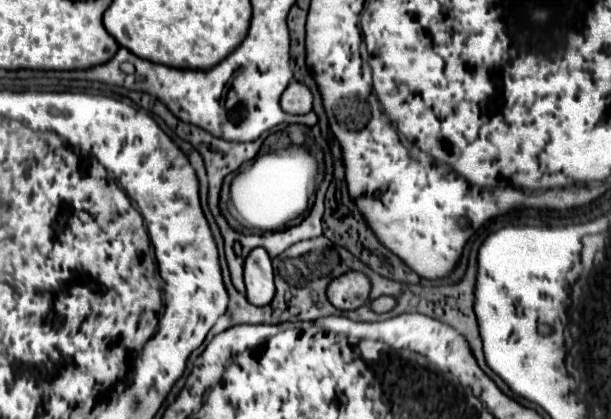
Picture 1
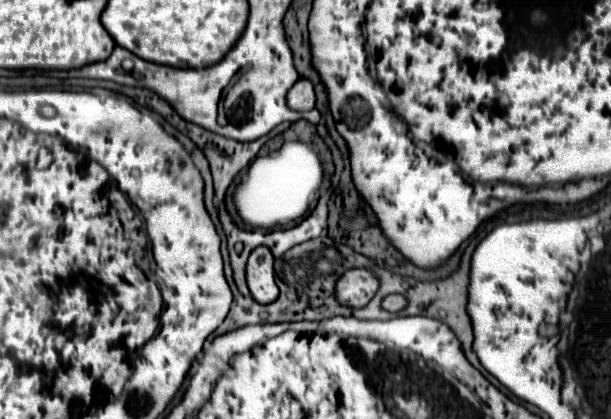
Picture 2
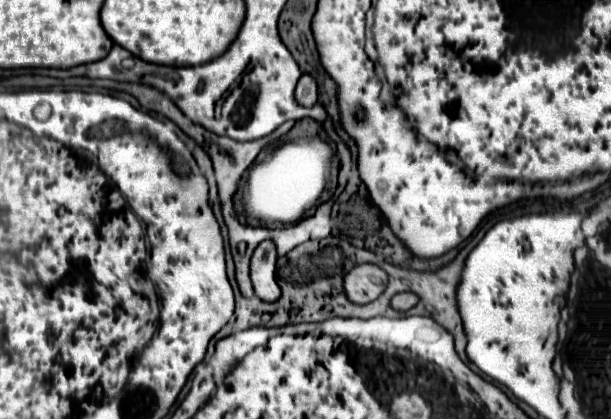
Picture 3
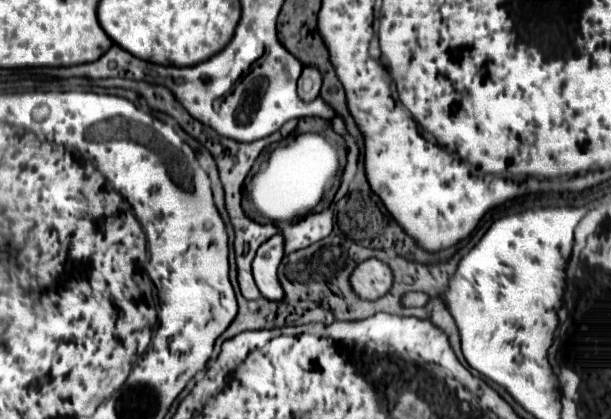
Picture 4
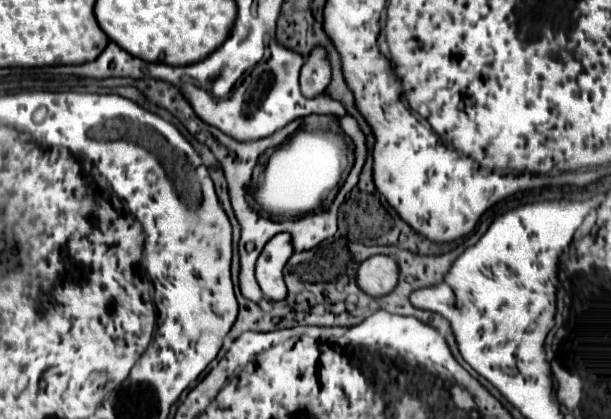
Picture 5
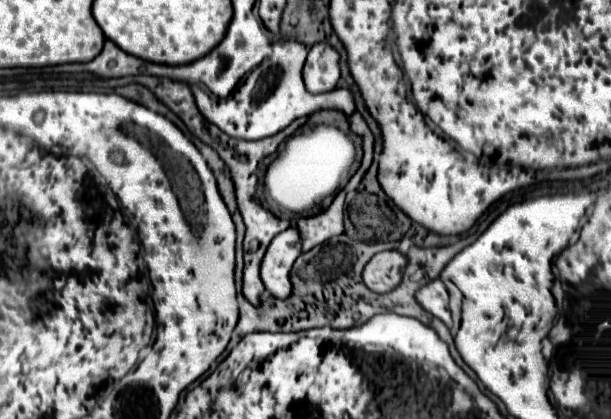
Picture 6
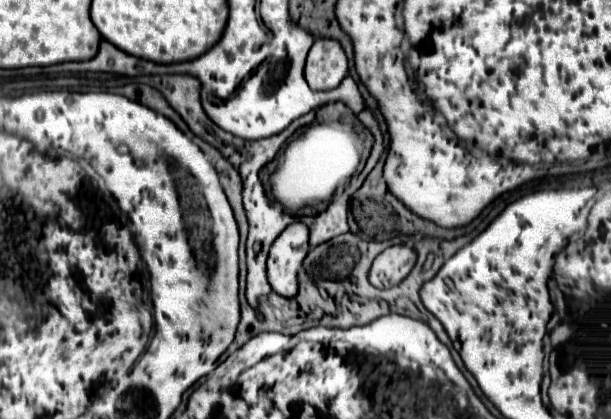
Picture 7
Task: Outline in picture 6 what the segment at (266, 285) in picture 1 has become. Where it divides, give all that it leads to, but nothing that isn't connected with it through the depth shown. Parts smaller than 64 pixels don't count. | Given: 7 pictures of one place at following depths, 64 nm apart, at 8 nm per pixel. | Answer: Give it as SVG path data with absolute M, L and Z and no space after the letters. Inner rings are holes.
M296 228L280 232L268 246L268 252L264 254L264 260L260 264L260 276L264 288L274 298L284 300L292 294L290 268L298 256L300 256L300 234Z

